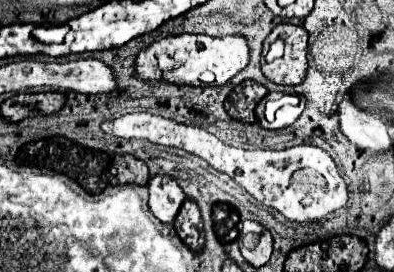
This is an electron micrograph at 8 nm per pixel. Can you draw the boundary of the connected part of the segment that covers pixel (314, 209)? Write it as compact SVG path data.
M129 113L101 125L103 133L121 139L143 139L159 145L173 145L191 155L205 159L213 169L233 177L249 195L253 195L265 207L277 209L291 221L313 221L321 219L347 203L347 185L337 171L331 155L315 145L299 145L283 151L265 149L239 149L229 147L215 135L201 127L175 123L171 119L151 113Z

